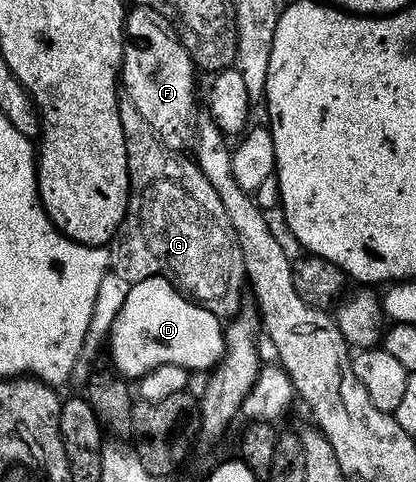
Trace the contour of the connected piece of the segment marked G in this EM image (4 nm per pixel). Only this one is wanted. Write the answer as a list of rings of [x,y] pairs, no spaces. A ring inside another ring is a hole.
[[[126,99],[120,100],[119,114],[121,115],[121,127],[125,135],[125,155],[127,156],[127,170],[131,180],[131,194],[127,200],[126,214],[123,216],[119,229],[109,245],[111,250],[111,271],[120,275],[120,277],[131,284],[144,281],[148,277],[164,276],[174,285],[176,292],[180,292],[190,300],[204,305],[214,317],[220,319],[234,318],[244,308],[243,289],[245,293],[245,286],[249,280],[245,271],[245,263],[243,262],[241,243],[237,243],[237,231],[233,231],[233,223],[229,223],[229,215],[225,215],[225,207],[221,207],[221,199],[217,199],[217,191],[213,191],[213,183],[209,183],[209,179],[205,179],[203,172],[200,171],[198,165],[195,164],[194,160],[186,152],[170,149],[151,130],[149,123],[145,123],[145,119],[141,119],[141,111],[137,111],[137,107],[133,107],[131,101]]]

